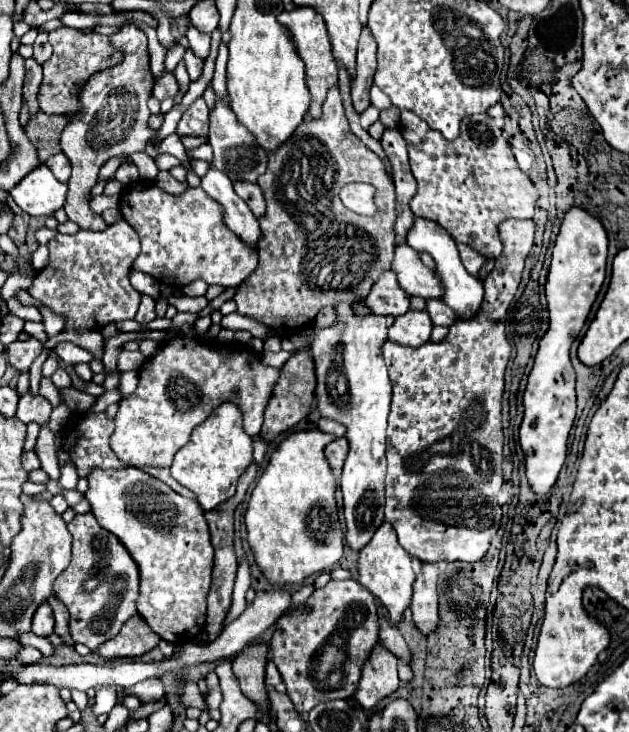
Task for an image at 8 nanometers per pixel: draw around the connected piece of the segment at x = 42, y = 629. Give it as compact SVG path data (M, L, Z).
M36 610L32 618L32 632L38 636L48 636L54 630L54 616L52 610Z

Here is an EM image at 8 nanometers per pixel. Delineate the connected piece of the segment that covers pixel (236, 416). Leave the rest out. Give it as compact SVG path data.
M224 402L192 430L190 442L184 444L170 466L172 478L190 488L204 510L216 508L236 492L238 478L252 464L252 438L242 428L242 412L234 402Z

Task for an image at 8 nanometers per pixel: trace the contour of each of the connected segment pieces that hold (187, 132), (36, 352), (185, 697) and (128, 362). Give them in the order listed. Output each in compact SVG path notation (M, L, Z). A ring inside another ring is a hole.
M198 98L182 114L176 132L180 136L206 136L206 116L208 116L208 106L206 106L204 98Z
M30 338L26 342L12 342L6 348L8 354L8 362L18 370L18 372L28 372L32 362L40 356L42 352L42 344L36 338Z
M188 684L188 686L184 688L184 694L180 696L180 700L182 700L186 706L196 706L196 708L200 708L200 710L206 708L204 698L202 698L202 694L200 694L200 690L198 690L196 684Z
M122 350L120 356L118 356L118 370L120 372L138 370L142 362L144 362L144 354L142 352L126 352L126 350Z

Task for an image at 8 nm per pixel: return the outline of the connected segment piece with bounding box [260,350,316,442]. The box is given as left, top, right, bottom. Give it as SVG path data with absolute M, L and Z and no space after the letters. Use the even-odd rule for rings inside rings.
M308 350L296 352L282 368L280 368L280 378L274 388L274 396L270 398L270 404L266 408L264 416L264 426L260 432L260 438L266 442L274 442L282 432L294 428L300 420L304 420L312 408L314 402L314 364L310 364L310 354Z

